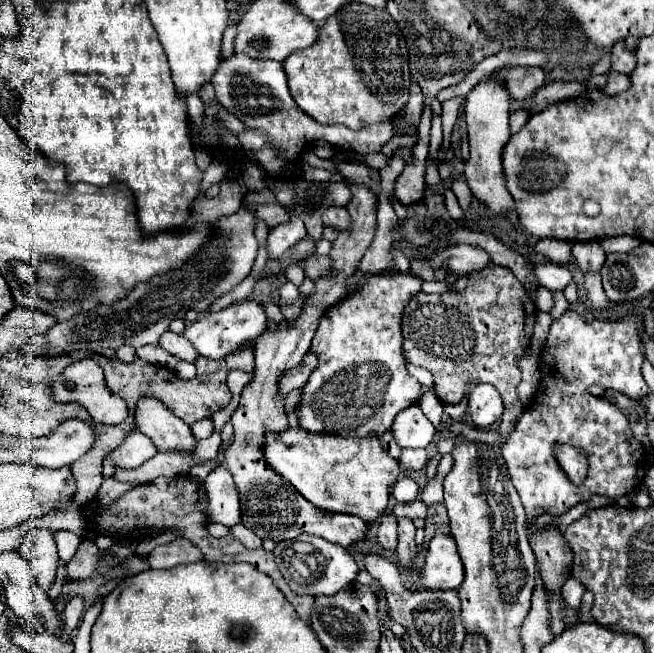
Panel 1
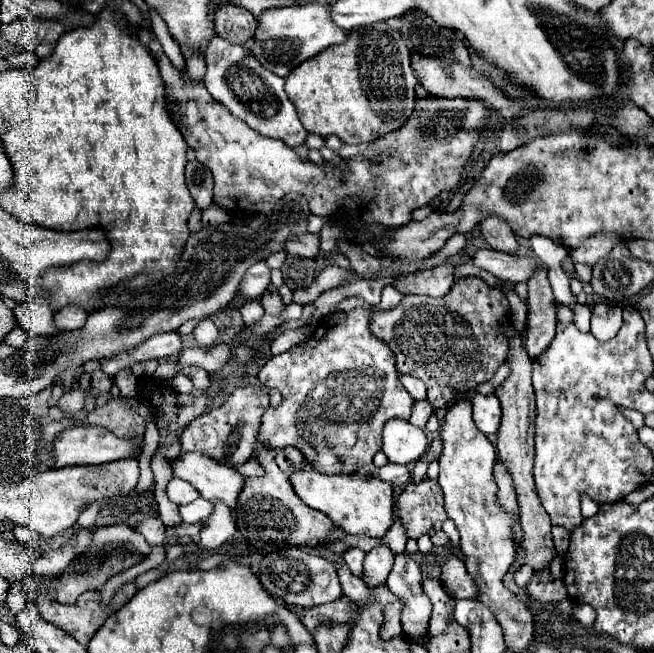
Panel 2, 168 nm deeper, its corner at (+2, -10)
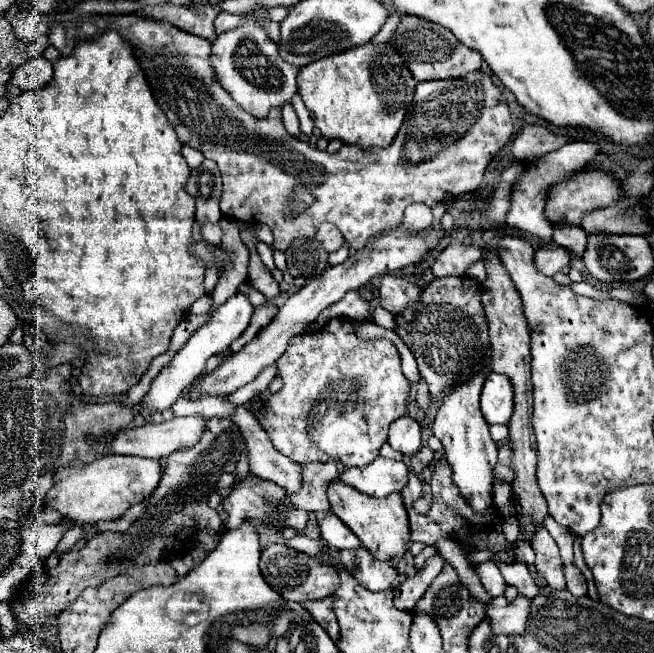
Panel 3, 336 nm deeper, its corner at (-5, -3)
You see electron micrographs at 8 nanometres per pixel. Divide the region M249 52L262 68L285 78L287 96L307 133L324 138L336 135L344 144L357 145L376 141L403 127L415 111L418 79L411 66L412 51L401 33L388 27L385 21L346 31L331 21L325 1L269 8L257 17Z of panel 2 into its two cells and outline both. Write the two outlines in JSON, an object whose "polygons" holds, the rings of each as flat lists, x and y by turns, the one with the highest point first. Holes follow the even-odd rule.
{"polygons":[[[327,2,296,3,294,6,269,8,259,14,249,52,262,68,286,78,304,60,316,56,328,46,341,44,345,39,347,31,331,21]],[[385,21,373,23,373,25,367,25,360,28,352,28,347,31,347,39,338,45,328,46,325,50,322,50,316,56,312,56,308,60,304,60,302,64,293,68,292,72,286,76,285,89,289,100,295,105,297,115,301,124,307,133,316,134,322,137,330,135,336,135,341,138,344,144,357,145,359,143,376,141,386,136,386,134,392,133,409,121,412,113,415,111,416,101,418,95,415,96,415,88,418,90,418,79,411,66,412,51,408,41,402,37,400,32,393,30,387,26]]]}

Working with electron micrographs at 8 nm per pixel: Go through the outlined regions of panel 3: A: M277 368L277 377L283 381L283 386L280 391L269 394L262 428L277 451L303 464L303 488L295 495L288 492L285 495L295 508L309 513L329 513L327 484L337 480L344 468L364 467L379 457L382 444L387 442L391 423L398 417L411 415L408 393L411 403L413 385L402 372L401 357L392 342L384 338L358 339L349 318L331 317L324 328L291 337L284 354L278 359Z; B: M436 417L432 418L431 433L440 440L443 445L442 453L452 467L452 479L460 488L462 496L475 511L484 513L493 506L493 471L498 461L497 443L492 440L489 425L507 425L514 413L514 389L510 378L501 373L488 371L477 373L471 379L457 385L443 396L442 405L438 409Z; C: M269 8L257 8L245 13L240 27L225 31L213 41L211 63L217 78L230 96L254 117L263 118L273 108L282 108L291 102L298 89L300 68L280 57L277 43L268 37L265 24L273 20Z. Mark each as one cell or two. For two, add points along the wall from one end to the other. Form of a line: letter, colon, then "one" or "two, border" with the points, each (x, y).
A: two, border (303, 464), (313, 461), (338, 459), (345, 467)
B: two, border (487, 373), (481, 388), (479, 402), (483, 418), (489, 424)
C: one

